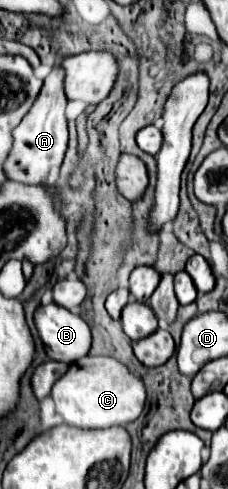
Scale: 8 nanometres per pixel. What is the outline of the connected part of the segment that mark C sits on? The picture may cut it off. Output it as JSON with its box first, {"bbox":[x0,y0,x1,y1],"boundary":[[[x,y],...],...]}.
{"bbox":[50,355,146,429],"boundary":[[[90,355],[72,363],[68,371],[54,383],[50,395],[56,403],[56,413],[62,415],[64,423],[80,427],[80,429],[102,429],[102,427],[112,427],[112,425],[126,425],[138,419],[146,401],[146,391],[144,391],[142,381],[138,381],[138,377],[134,377],[120,361],[112,361],[112,357],[90,357]]]}

